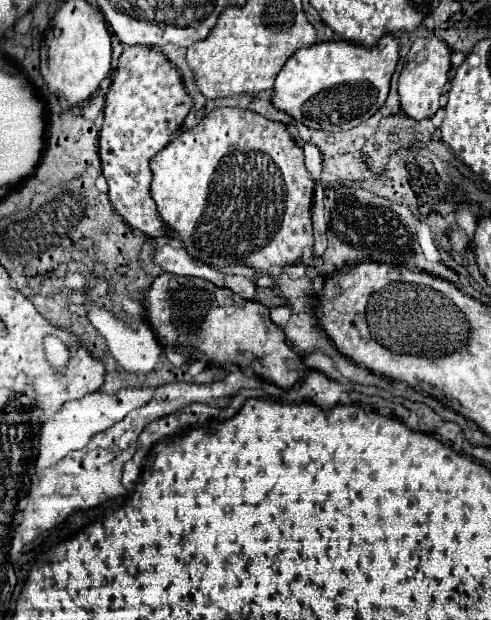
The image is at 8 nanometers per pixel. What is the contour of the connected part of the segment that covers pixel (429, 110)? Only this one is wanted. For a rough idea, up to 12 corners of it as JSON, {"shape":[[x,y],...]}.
{"shape":[[418,38],[398,78],[410,118],[436,114],[448,82],[450,48]]}

